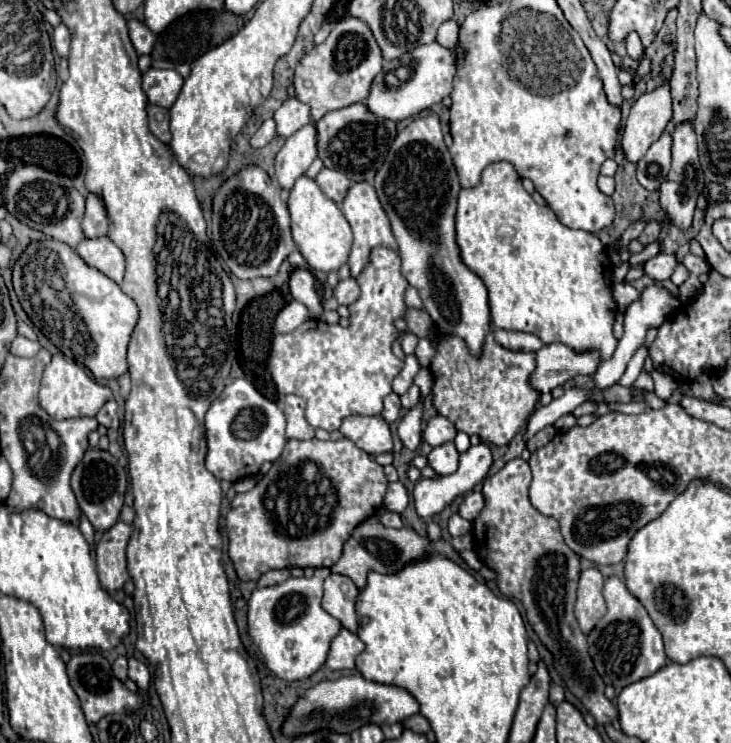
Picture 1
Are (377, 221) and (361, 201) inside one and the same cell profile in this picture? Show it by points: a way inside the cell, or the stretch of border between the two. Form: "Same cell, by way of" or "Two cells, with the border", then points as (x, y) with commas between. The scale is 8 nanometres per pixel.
Same cell, by way of (372, 220), (358, 209)

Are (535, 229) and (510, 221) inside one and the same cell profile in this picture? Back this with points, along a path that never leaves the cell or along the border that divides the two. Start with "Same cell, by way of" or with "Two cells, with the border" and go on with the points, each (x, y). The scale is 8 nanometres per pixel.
Same cell, by way of (522, 226)

